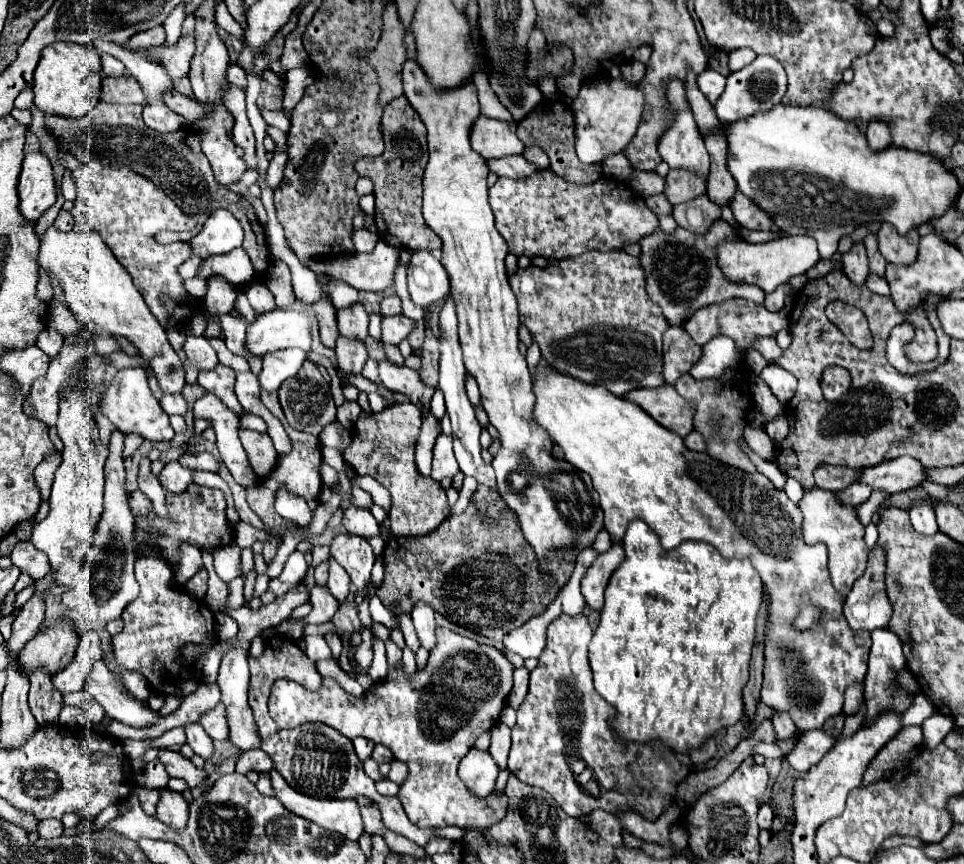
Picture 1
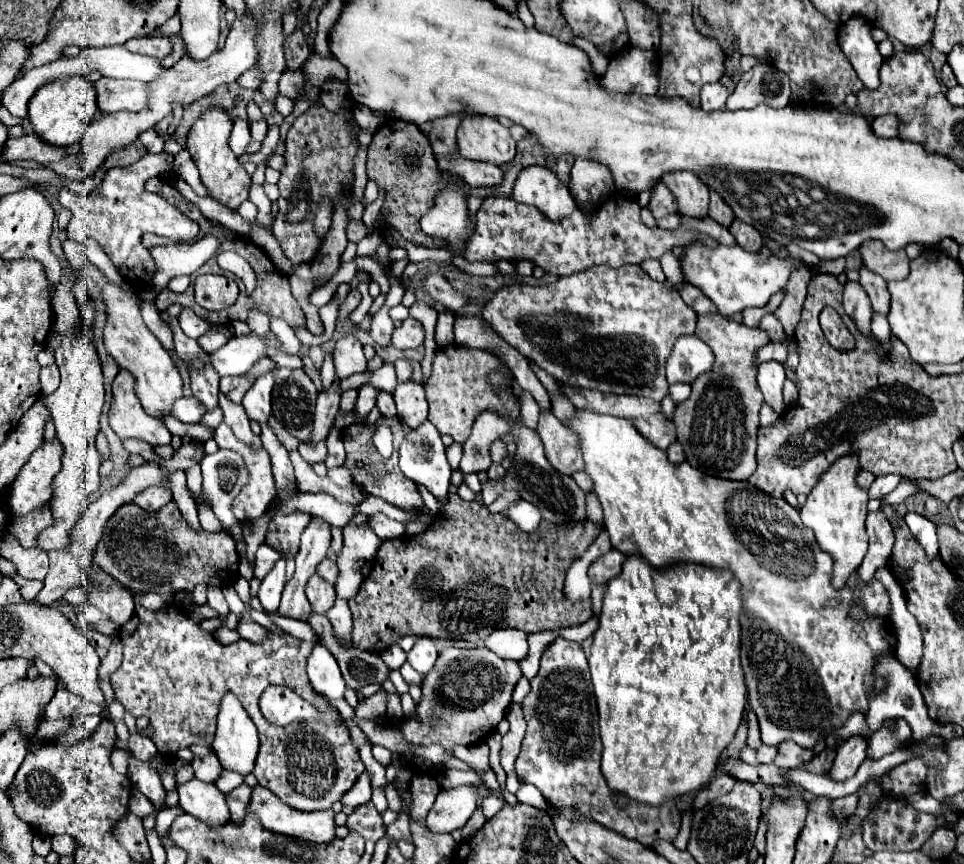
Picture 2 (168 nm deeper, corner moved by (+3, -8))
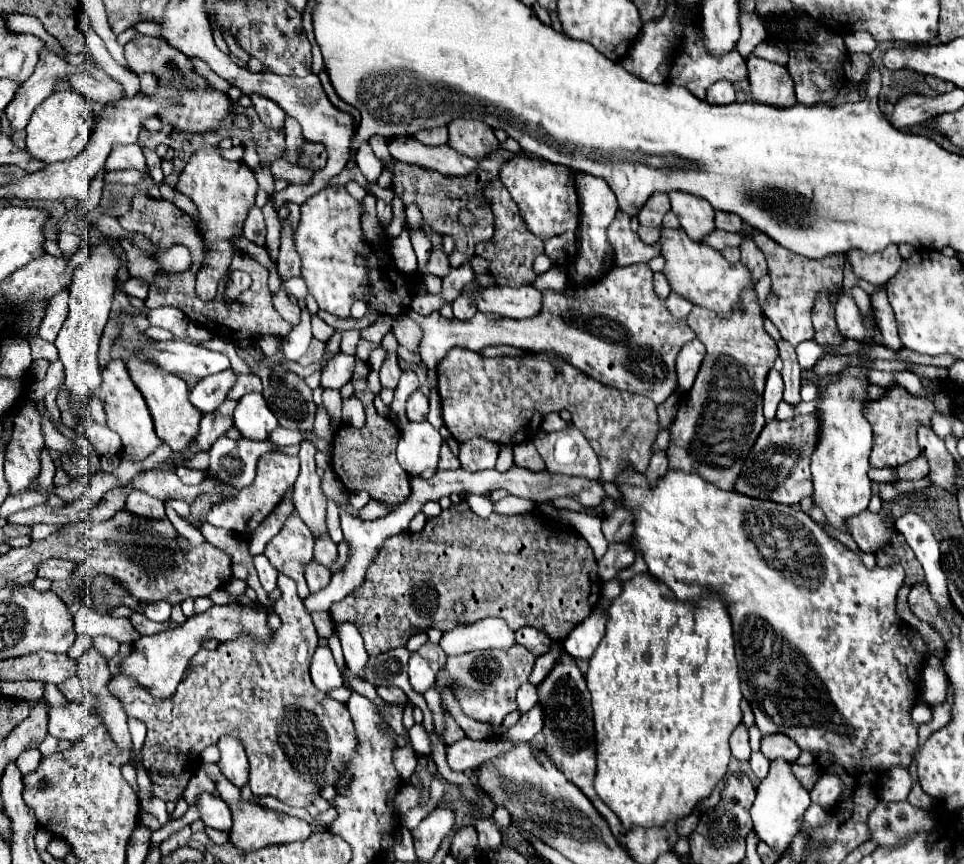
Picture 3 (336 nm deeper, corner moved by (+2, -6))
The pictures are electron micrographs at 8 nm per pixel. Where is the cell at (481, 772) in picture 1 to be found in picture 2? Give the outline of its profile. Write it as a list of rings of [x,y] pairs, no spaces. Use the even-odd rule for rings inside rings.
[[[472,785],[442,789],[426,817],[426,827],[432,833],[452,833],[470,819],[476,811],[478,791]]]

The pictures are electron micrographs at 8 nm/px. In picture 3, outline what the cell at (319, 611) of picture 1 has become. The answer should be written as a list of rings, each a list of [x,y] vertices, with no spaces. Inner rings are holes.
[[[311,561],[305,567],[305,579],[307,579],[307,585],[309,585],[311,593],[317,593],[317,591],[321,591],[323,587],[329,585],[331,571],[325,569],[323,565],[317,565],[317,561]]]

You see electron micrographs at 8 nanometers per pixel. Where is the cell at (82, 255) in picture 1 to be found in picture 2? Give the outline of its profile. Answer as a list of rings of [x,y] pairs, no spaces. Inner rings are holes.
[[[102,283],[104,291],[104,303],[106,303],[106,329],[104,329],[104,345],[106,351],[114,357],[118,367],[132,373],[136,381],[136,395],[142,401],[144,411],[148,415],[154,415],[156,419],[162,419],[172,413],[172,403],[182,397],[182,377],[168,355],[168,351],[162,347],[162,343],[150,333],[150,329],[144,325],[138,299],[136,295],[126,293],[116,283]]]

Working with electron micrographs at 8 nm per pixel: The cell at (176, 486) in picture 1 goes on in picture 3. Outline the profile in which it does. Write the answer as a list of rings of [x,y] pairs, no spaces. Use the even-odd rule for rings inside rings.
[[[133,491],[133,497],[129,497],[125,507],[131,513],[137,513],[141,517],[149,517],[149,519],[163,519],[165,517],[163,501],[145,493],[145,491]]]

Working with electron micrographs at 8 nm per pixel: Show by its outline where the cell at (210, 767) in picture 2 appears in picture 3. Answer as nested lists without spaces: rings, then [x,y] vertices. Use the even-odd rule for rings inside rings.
[[[199,767],[197,773],[193,773],[193,777],[189,779],[187,787],[185,787],[185,799],[189,805],[193,805],[193,797],[197,797],[197,793],[203,791],[215,791],[215,781],[205,773],[203,767]]]

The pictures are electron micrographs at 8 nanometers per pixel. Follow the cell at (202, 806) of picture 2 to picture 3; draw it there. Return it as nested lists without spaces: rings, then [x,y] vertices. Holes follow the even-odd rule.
[[[201,793],[195,801],[195,807],[201,813],[201,819],[207,827],[229,831],[231,829],[231,813],[225,801],[213,793]]]

